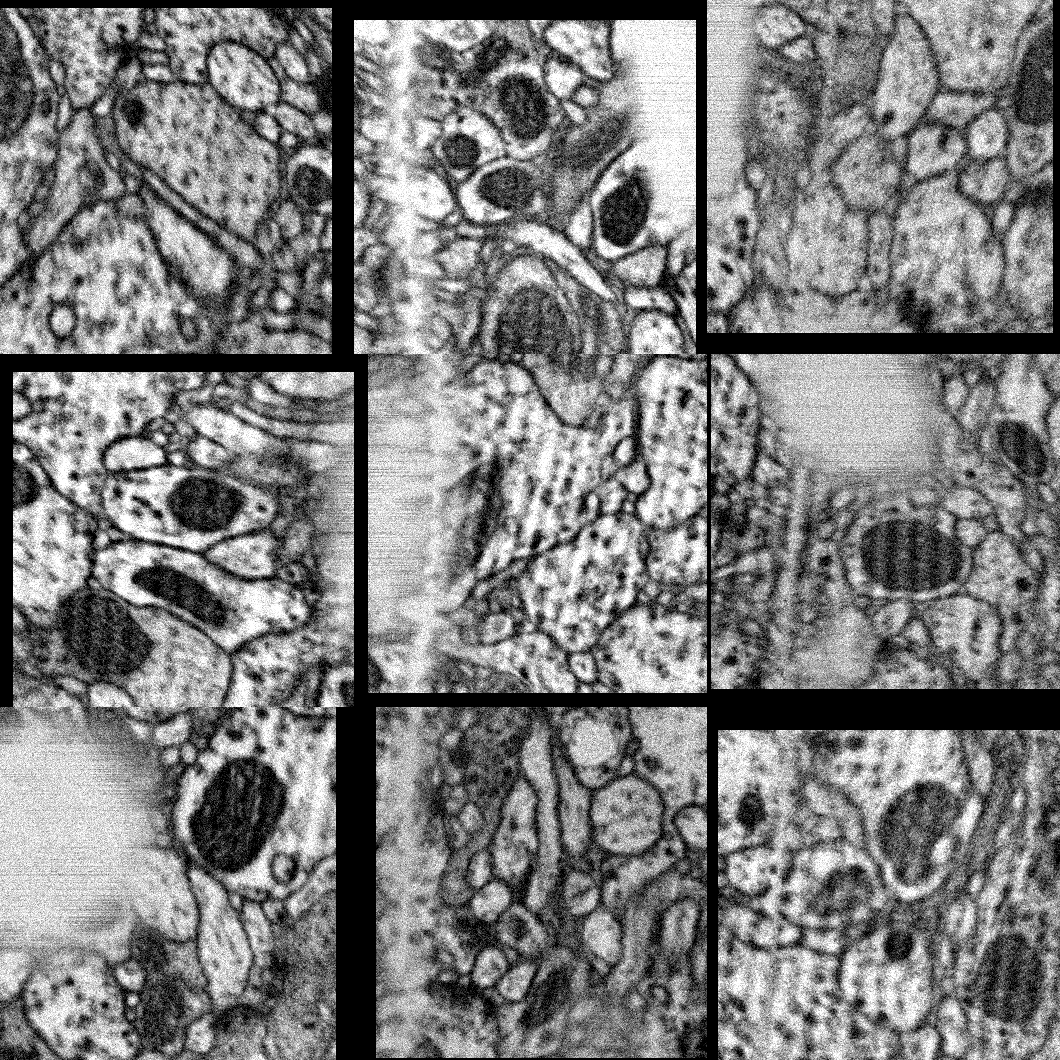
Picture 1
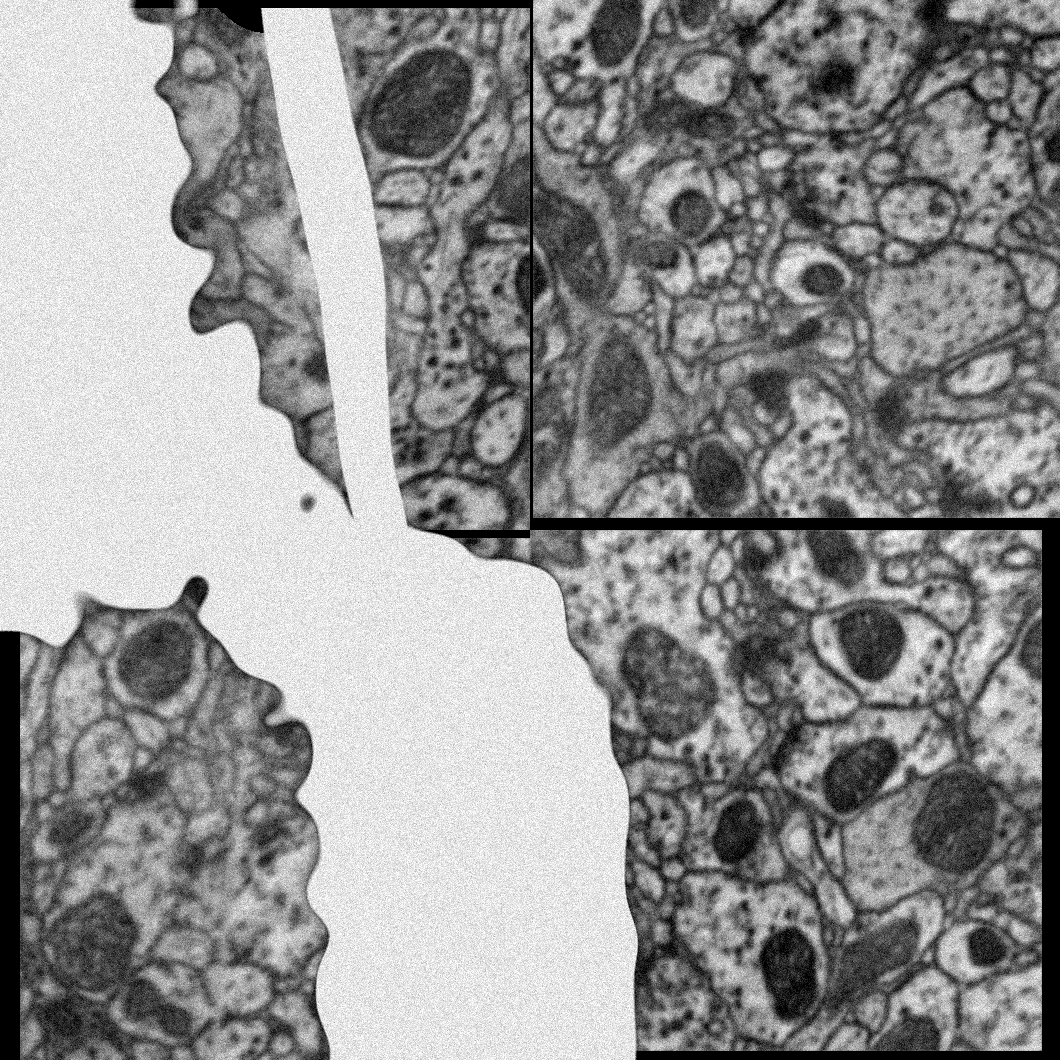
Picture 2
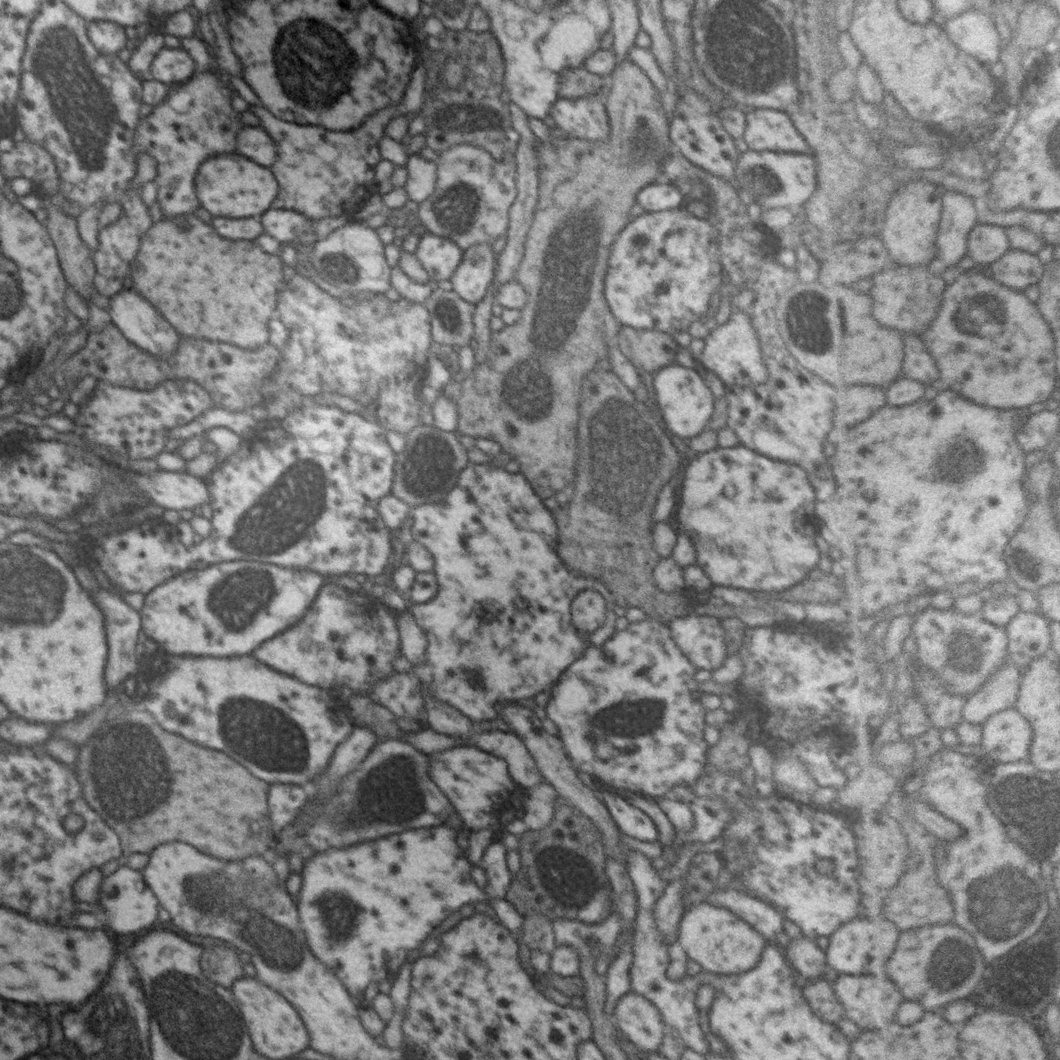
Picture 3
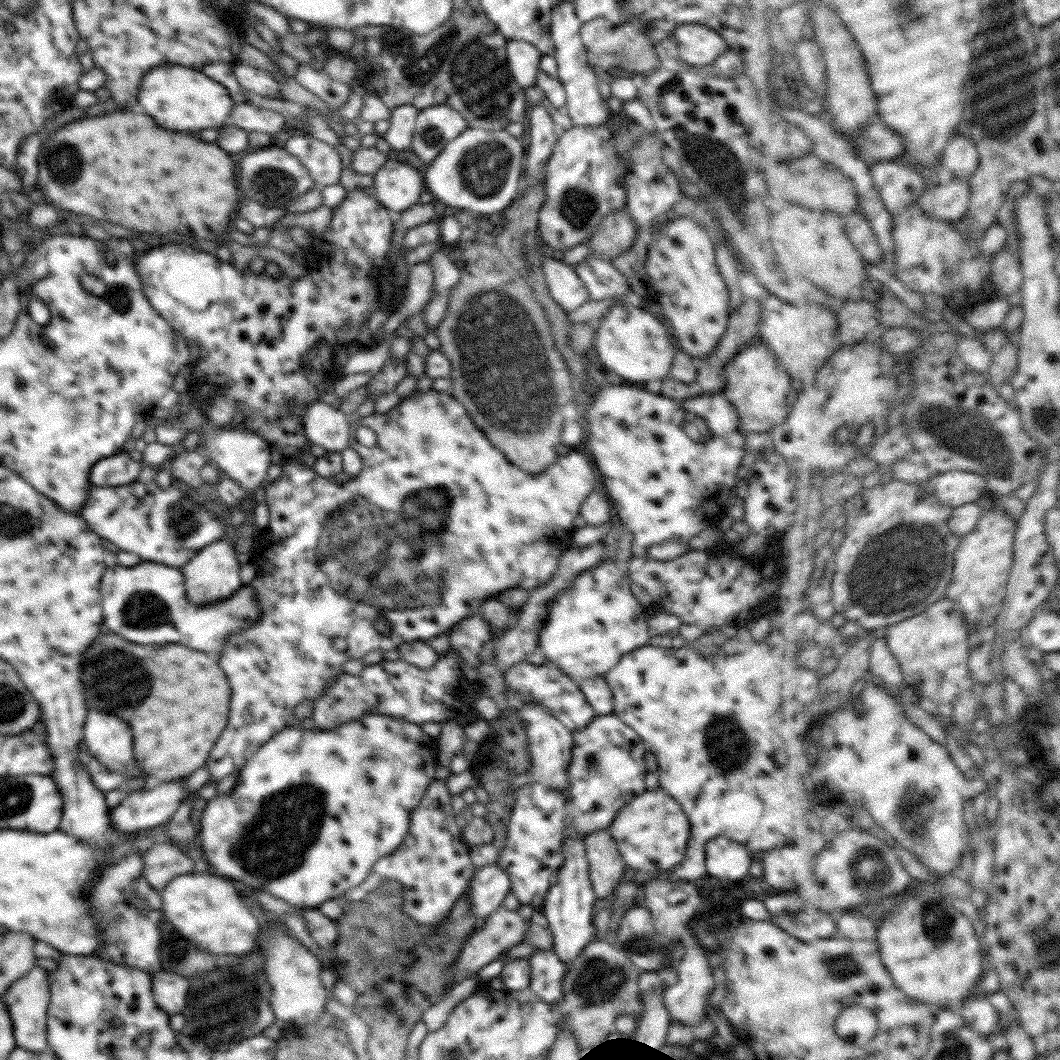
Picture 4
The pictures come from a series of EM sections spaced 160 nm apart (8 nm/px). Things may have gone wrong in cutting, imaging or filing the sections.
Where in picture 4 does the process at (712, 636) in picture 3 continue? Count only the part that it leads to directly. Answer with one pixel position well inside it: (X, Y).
(668, 489)

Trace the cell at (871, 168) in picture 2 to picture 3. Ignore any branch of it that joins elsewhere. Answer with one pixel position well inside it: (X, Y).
(255, 144)

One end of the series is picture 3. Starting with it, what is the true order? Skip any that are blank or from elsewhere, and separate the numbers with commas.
3, 2, 1, 4

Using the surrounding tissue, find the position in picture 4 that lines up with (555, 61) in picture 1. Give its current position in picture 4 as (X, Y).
(508, 39)

